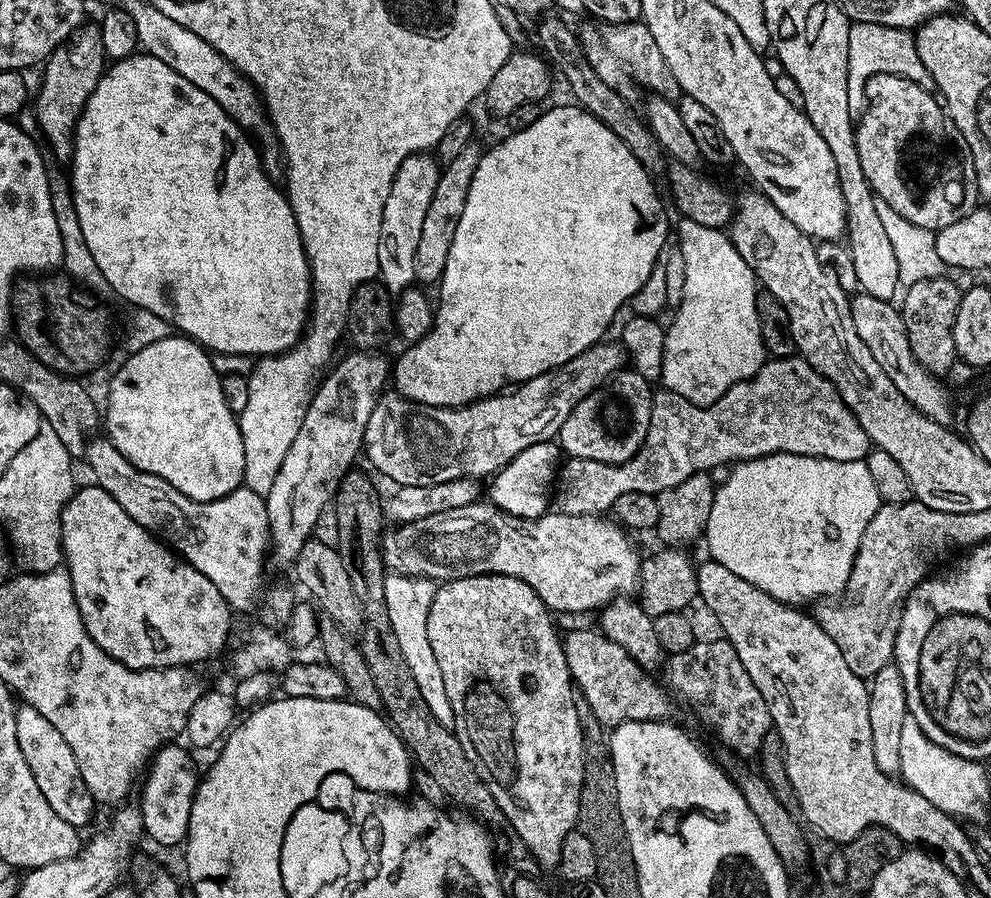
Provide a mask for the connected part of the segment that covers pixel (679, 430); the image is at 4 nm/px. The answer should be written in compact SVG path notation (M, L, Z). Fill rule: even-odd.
M778 356L765 359L763 366L751 378L730 386L730 390L726 390L726 394L712 405L695 405L682 398L682 394L666 387L653 391L650 430L646 430L646 438L638 454L621 464L565 459L556 479L554 504L559 511L571 516L598 516L611 510L622 494L659 494L670 486L678 486L678 482L686 482L686 478L694 474L711 473L712 468L720 468L723 464L732 466L741 460L757 460L779 452L821 456L834 462L854 462L864 460L869 451L870 441L866 430L844 405L837 388L822 373L814 370L814 366L810 366L803 356Z

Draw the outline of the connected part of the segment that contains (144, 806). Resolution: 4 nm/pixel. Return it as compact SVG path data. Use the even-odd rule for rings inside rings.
M169 742L153 753L144 774L146 780L142 794L138 799L145 837L166 848L179 847L187 839L193 795L200 777L194 770L191 751L185 745L178 745L179 743Z

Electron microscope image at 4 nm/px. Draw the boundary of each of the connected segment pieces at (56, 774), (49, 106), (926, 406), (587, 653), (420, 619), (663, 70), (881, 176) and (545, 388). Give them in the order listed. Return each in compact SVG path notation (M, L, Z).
M21 703L16 709L16 729L18 730L18 750L22 750L22 758L26 758L26 766L30 766L30 774L34 774L34 782L38 782L38 790L50 802L54 814L58 818L70 822L78 830L92 820L92 811L98 808L90 790L86 790L86 782L82 782L82 770L78 770L78 758L66 746L66 738L58 734L58 730L51 722L46 722L38 710L29 704Z
M85 22L73 30L68 41L52 51L43 68L44 81L40 84L40 93L37 96L35 93L34 96L34 115L38 132L48 139L53 154L58 159L67 161L72 154L72 135L76 133L78 118L106 71L99 23Z
M857 291L850 300L850 318L854 322L854 330L858 330L858 338L866 342L870 354L874 354L878 366L882 366L890 382L898 386L902 398L926 414L926 418L949 427L952 424L952 400L947 390L940 385L943 383L926 371L918 358L914 358L914 350L910 350L910 338L906 338L906 326L899 307L892 300L874 298L874 294Z
M576 628L573 632L564 632L562 636L566 666L572 675L572 683L579 695L590 702L594 718L611 730L626 722L643 720L664 720L668 712L668 696L664 688L655 680L649 669L638 666L618 642L610 642L603 632L588 628Z
M389 574L386 578L386 610L390 610L390 622L398 637L398 646L402 646L402 655L410 665L410 674L414 674L414 682L418 682L418 690L426 706L430 706L430 714L434 714L442 726L454 729L454 706L450 706L442 670L438 666L438 658L434 658L430 634L426 634L426 622L430 618L430 606L434 602L436 589L437 585L433 581L421 576Z
M631 20L625 24L604 24L601 32L595 23L579 29L580 45L584 48L590 66L608 86L625 94L631 93L635 84L649 88L649 93L676 98L681 95L674 74L670 74L670 66L666 66L666 58L662 58L662 50L658 50L658 42L654 42L654 34L640 20Z
M878 74L872 76L866 82L864 91L864 113L858 117L856 124L856 145L858 146L858 159L862 161L862 170L866 173L866 178L870 182L872 191L879 199L886 202L886 206L894 206L902 218L914 222L914 226L929 228L932 220L928 218L912 217L912 196L916 196L916 202L920 200L920 186L924 190L924 184L930 182L960 182L962 187L967 189L973 183L974 177L970 170L962 170L960 174L954 172L944 172L944 164L940 162L940 154L950 152L954 148L965 150L966 145L960 138L960 132L954 125L950 125L950 130L946 130L946 122L952 122L944 106L936 103L932 92L922 90L920 84L915 84L912 80L907 80L894 74Z
M601 342L590 346L582 354L578 354L574 358L570 358L562 366L554 366L554 370L546 370L542 374L538 374L534 378L525 380L522 384L517 384L511 390L501 391L494 396L485 396L482 400L476 400L473 404L466 404L462 408L439 408L438 406L430 406L429 404L419 404L413 400L406 399L400 395L399 391L388 390L381 395L380 400L374 406L374 414L370 414L370 422L366 422L366 434L364 435L363 455L368 455L368 460L385 476L388 480L393 480L393 485L405 488L406 486L434 486L438 482L454 482L455 480L466 480L469 478L486 478L504 468L511 460L522 450L526 450L528 446L535 443L546 443L553 438L559 437L560 427L566 422L566 418L570 418L570 414L574 410L574 406L578 406L578 402L582 402L582 398L586 398L596 388L601 388L608 383L617 372L621 371L626 364L625 347L620 342L608 344L609 342Z

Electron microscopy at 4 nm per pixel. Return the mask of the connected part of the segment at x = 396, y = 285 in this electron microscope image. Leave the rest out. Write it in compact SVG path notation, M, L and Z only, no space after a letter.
M417 154L407 156L394 174L386 206L382 206L382 230L378 230L378 280L393 294L405 292L417 283L414 258L422 235L422 221L426 219L426 209L434 198L441 171L442 165L435 155Z

